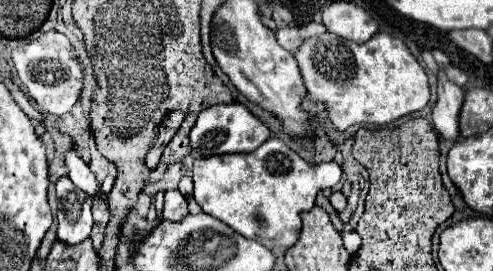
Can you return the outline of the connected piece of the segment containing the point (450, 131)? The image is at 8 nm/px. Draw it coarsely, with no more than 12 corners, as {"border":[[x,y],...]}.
{"border":[[433,50],[439,66],[431,114],[437,134],[459,138],[463,88],[447,80],[447,54]]}

